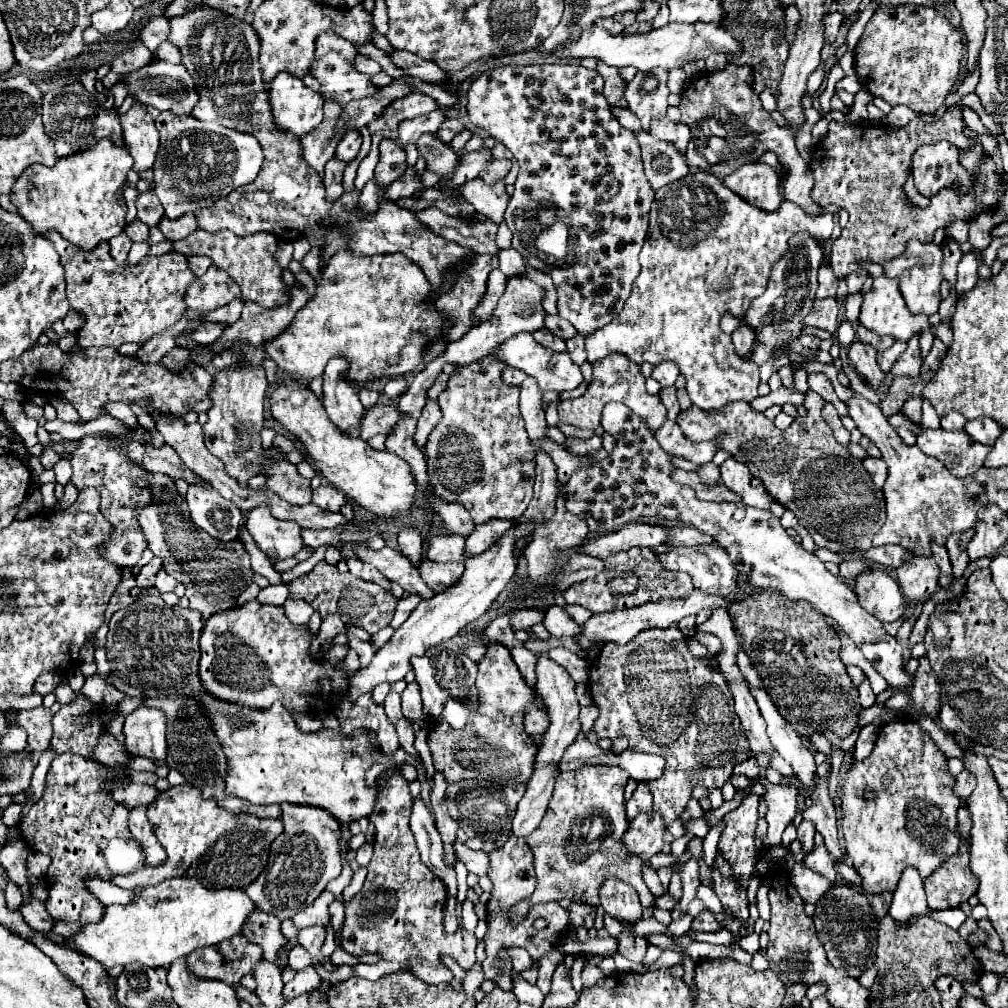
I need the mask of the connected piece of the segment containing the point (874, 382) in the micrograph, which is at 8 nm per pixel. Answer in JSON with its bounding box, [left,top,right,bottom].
[848,343,886,387]

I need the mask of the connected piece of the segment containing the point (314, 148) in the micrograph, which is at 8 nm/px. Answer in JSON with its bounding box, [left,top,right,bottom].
[300,101,344,173]

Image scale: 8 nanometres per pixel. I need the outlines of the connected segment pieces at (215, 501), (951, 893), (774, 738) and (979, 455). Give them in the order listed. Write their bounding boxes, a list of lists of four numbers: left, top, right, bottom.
[[188,485,240,541],[924,829,978,909],[750,687,816,789],[916,425,990,477]]

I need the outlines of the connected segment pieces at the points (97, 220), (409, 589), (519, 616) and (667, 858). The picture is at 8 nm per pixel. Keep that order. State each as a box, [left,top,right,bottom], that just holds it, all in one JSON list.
[[10,139,134,251],[354,543,434,599],[510,609,544,629],[650,853,678,867]]

